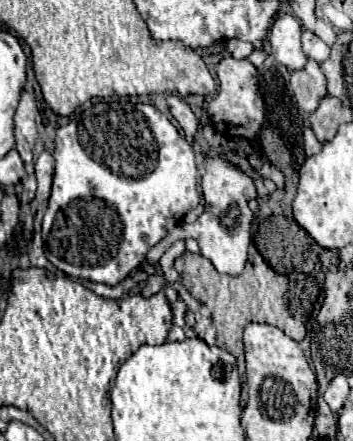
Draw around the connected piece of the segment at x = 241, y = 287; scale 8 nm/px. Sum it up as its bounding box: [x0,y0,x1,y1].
[175,246,305,380]

